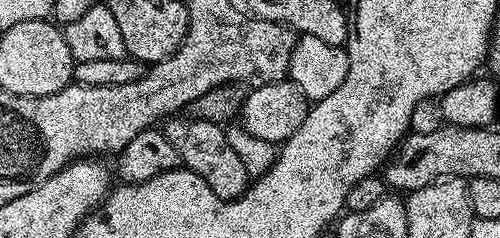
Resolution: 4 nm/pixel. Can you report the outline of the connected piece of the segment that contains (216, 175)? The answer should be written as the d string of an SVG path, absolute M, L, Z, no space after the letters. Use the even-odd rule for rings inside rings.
M171 117L161 124L160 129L168 137L168 141L172 141L172 149L176 149L181 166L196 173L196 177L200 177L212 189L212 193L216 193L222 200L238 199L245 194L250 176L221 124L189 117Z

